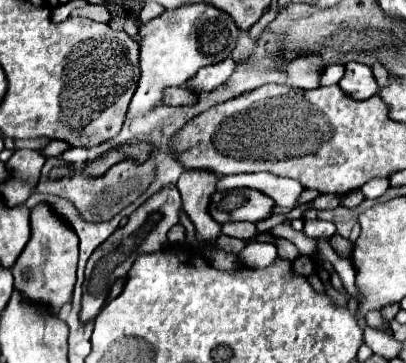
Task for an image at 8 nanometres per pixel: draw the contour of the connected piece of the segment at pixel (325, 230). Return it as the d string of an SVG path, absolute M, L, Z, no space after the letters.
M304 221L304 235L312 237L312 239L320 239L320 237L332 237L336 233L336 227L330 221Z

